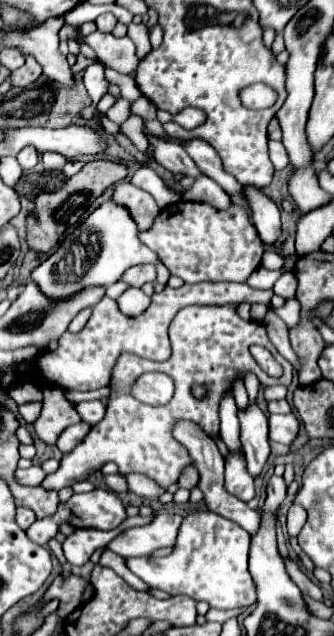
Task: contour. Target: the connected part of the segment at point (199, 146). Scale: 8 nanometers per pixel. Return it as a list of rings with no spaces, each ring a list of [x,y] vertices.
[[[185,139],[185,141],[181,141],[181,145],[185,145],[185,151],[189,153],[189,157],[193,157],[199,171],[203,175],[211,177],[213,181],[217,181],[217,185],[221,185],[225,189],[225,193],[235,195],[241,191],[241,185],[237,183],[237,179],[231,177],[231,173],[225,173],[219,153],[207,141]]]

